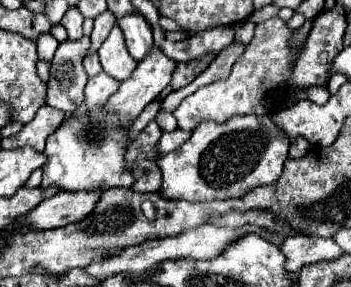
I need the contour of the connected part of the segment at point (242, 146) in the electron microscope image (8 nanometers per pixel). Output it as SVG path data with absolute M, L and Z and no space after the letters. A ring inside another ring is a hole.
M238 115L224 123L204 121L180 149L158 157L158 167L162 171L160 193L168 199L186 201L242 197L258 185L278 181L282 165L288 159L288 147L290 139L268 115Z

